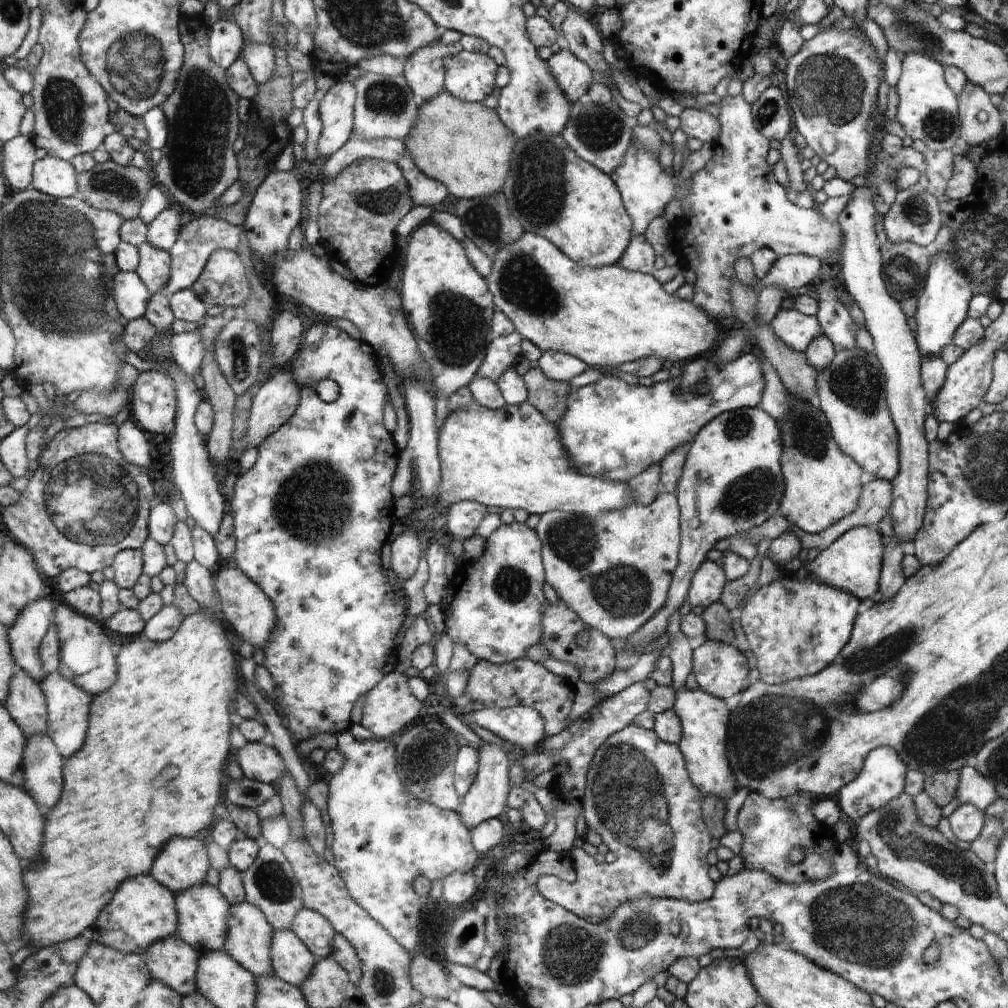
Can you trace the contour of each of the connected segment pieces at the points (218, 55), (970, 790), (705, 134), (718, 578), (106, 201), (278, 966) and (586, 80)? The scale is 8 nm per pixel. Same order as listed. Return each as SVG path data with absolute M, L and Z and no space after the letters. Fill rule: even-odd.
M222 18L212 26L210 33L212 58L228 70L243 51L243 34L236 24Z
M972 763L962 767L958 772L960 773L957 790L959 805L968 803L984 811L999 797L995 786L980 774Z
M686 107L679 118L682 132L688 137L699 138L703 143L715 143L722 134L719 119L705 110Z
M706 560L691 580L688 596L690 604L706 608L720 601L727 581L724 568L714 561Z
M111 158L97 164L93 171L79 175L80 190L77 196L90 201L99 209L119 212L126 220L130 220L141 216L143 204L156 185L153 167L141 169L134 165L124 166Z
M292 929L277 930L271 942L272 974L299 987L318 962L314 953Z
M561 50L551 55L547 65L559 87L563 89L564 96L571 103L578 101L594 81L591 68L569 50Z

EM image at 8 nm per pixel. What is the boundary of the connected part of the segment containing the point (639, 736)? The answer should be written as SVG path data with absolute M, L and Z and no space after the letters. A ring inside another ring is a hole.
M632 722L622 730L615 732L615 734L610 736L595 752L594 762L592 762L591 768L587 773L587 788L583 796L583 803L584 822L586 822L590 830L594 830L594 832L600 834L602 842L608 846L609 850L617 854L617 859L612 863L599 863L594 861L594 857L588 855L578 846L576 849L570 851L572 858L574 858L575 871L578 873L578 878L573 883L569 883L568 881L559 879L556 875L543 875L542 878L538 880L539 891L543 893L549 901L562 905L570 912L576 913L576 916L582 917L584 920L594 924L603 923L618 906L632 899L650 900L650 898L666 897L667 899L680 899L688 901L689 903L699 903L712 898L715 894L716 883L710 878L708 862L706 862L706 854L710 852L712 840L710 840L709 828L704 824L704 820L702 820L702 794L700 794L700 788L692 782L691 778L688 778L688 773L687 763L679 745L662 740L654 729L648 730L636 726L635 723Z

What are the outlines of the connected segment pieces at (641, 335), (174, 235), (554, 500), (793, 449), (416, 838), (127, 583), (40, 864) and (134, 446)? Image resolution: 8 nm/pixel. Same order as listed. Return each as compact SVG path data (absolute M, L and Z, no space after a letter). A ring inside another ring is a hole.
M525 231L517 241L501 246L499 251L495 252L492 258L492 268L488 279L488 284L491 285L491 292L495 295L495 303L498 311L503 312L515 326L522 338L527 338L536 344L542 352L544 351L560 351L568 353L570 356L579 357L588 366L598 366L598 368L614 368L621 364L646 357L656 357L662 362L672 360L673 363L678 360L695 359L696 357L709 354L712 344L722 327L699 305L695 305L692 301L688 302L679 298L676 294L666 294L664 288L660 286L660 282L652 276L652 274L641 273L640 271L631 271L625 269L620 264L614 263L601 267L583 267L576 261L573 261L568 255L564 254L551 240L545 239L538 233Z
M172 204L149 226L149 242L171 252L180 240L183 217L181 210Z
M474 402L463 409L451 410L450 414L444 419L443 425L437 429L437 449L441 462L441 481L437 488L437 499L446 500L448 504L459 503L460 501L476 501L484 506L490 506L490 508L512 508L512 510L522 508L529 515L538 514L538 516L544 515L550 510L564 511L573 515L596 516L598 513L624 508L626 505L632 503L631 492L628 490L627 483L607 481L606 479L585 475L584 473L580 473L571 464L567 450L563 447L557 426L558 424L552 424L539 409L527 402L519 405L505 403L498 410L489 409Z
M787 391L786 400L787 409L781 419L776 420L783 445L782 471L785 484L783 500L778 512L791 524L792 528L816 535L826 531L840 519L846 518L858 507L862 469L839 447L833 434L830 434L830 428L826 426L829 422L826 422L824 414L818 412L816 404L804 402L802 398L798 398L798 395L790 391Z
M350 731L341 732L337 736L337 748L343 752L345 756L344 766L336 773L333 774L332 779L329 781L329 795L327 800L326 809L328 816L330 816L330 824L332 827L334 839L332 840L331 850L334 855L333 864L339 872L344 872L344 880L348 880L348 892L352 892L352 897L404 948L414 952L415 946L419 943L419 920L422 915L424 905L427 901L425 896L420 896L415 889L415 880L418 876L425 876L427 879L443 880L445 876L451 875L452 872L464 869L465 871L474 870L479 864L481 856L476 852L474 845L471 843L471 831L467 825L461 820L457 811L449 811L441 809L435 804L428 801L421 801L418 797L412 796L412 793L405 788L404 782L401 780L396 764L396 748L395 744L390 739L366 739L356 740Z
M143 549L123 550L113 564L115 581L122 589L133 589L145 573L145 560Z
M206 608L198 611L195 615L185 618L182 628L166 642L159 643L150 640L144 634L122 647L120 653L120 680L109 691L103 692L95 697L91 708L91 727L87 738L86 748L66 760L64 796L58 803L58 808L47 812L47 834L48 840L44 844L42 856L31 862L29 868L25 867L24 882L27 884L29 901L27 914L23 926L23 945L32 944L37 950L52 947L58 943L66 943L70 939L78 938L80 935L92 930L99 922L100 915L104 909L115 899L116 892L122 886L122 882L151 873L152 864L156 862L156 856L162 852L164 844L174 836L192 837L198 836L206 828L213 828L216 818L216 806L222 803L222 792L225 792L224 770L226 762L230 759L230 750L233 750L232 742L232 695L236 695L236 666L234 666L234 654L232 654L232 642L226 638L226 630L223 621L215 618L215 615ZM168 766L180 766L180 776L176 780L164 780L162 774Z
M132 416L121 424L119 432L119 443L124 456L133 463L144 467L152 466L152 448L150 440L144 434L141 425L136 424L136 419Z

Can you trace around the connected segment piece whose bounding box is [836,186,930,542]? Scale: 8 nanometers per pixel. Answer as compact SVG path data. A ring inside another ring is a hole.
M855 187L836 222L843 233L840 272L845 289L864 313L865 327L872 335L875 355L886 374L887 403L900 435L900 466L898 474L891 480L893 499L888 515L893 520L893 536L908 542L918 534L926 518L930 442L926 437L925 419L929 402L921 383L921 352L917 338L914 332L910 332L900 302L888 294L882 280L883 258L876 240L876 195L872 187Z

